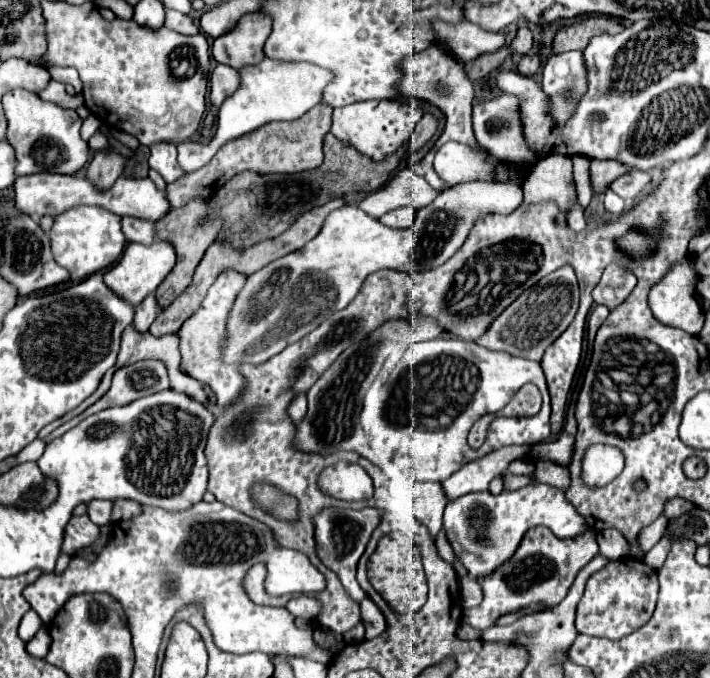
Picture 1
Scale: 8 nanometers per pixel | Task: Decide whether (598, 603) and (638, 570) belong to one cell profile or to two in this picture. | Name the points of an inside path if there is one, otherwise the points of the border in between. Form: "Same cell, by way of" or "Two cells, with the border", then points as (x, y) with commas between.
Same cell, by way of (621, 578)

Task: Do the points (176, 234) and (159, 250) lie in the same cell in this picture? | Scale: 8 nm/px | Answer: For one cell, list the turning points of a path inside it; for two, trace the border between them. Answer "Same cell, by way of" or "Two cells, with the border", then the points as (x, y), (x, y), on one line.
Two cells, with the border (154, 294), (158, 285), (161, 285), (162, 281), (172, 272), (177, 259), (174, 246), (170, 245), (170, 242), (156, 239)

